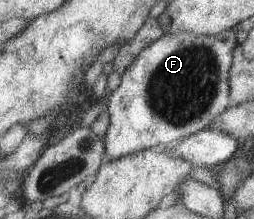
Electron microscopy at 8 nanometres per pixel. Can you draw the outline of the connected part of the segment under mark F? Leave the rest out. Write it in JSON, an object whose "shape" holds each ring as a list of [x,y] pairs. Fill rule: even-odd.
{"shape":[[[231,29],[212,36],[185,32],[163,34],[163,37],[150,43],[143,51],[139,51],[131,65],[120,73],[118,87],[108,95],[109,123],[102,138],[103,153],[108,155],[111,161],[115,161],[134,151],[173,145],[179,139],[205,129],[221,111],[232,105],[227,75],[231,65],[231,51],[235,45],[237,45],[235,32]]]}

